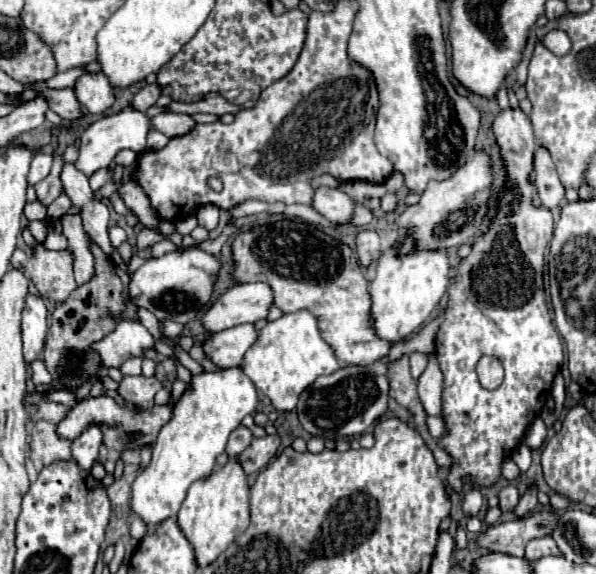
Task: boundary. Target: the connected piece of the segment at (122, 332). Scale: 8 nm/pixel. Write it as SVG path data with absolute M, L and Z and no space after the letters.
M122 319L116 329L100 339L98 343L92 343L92 351L100 355L100 367L120 367L130 357L140 357L142 353L148 353L154 349L154 337L148 333L148 329L136 321Z

